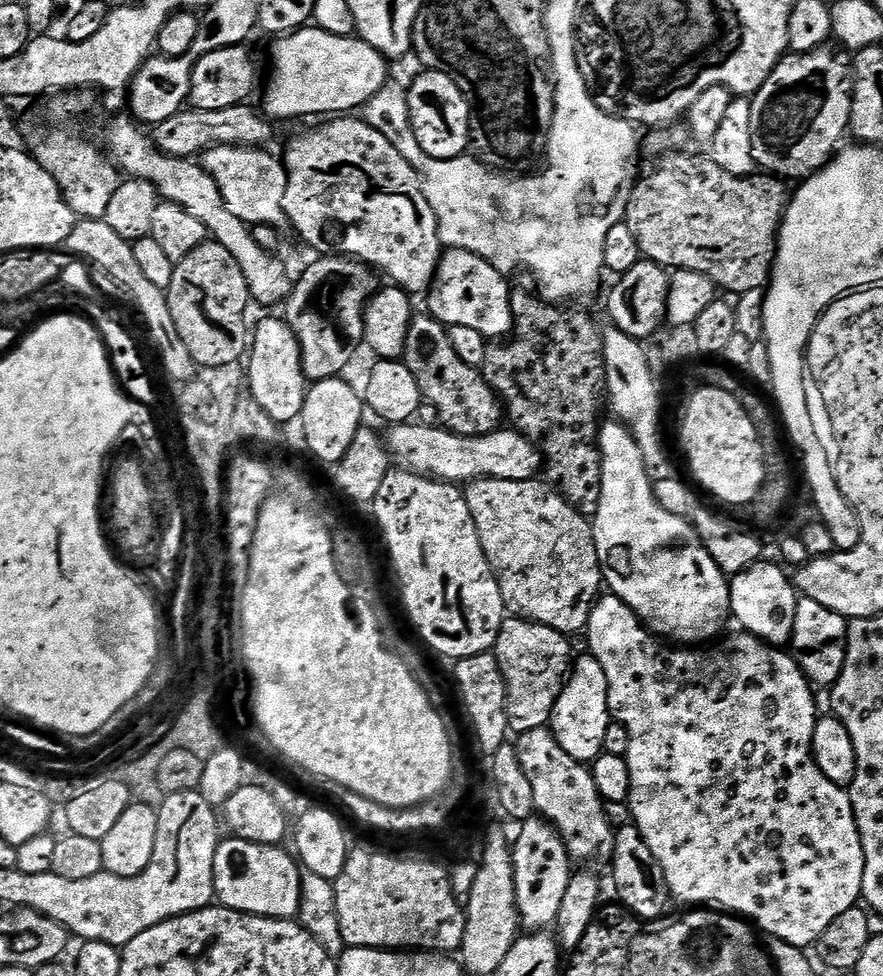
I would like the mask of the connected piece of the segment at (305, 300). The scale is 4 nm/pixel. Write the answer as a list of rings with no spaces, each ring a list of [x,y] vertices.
[[[324,254],[305,270],[299,277],[295,277],[292,292],[283,305],[283,319],[292,327],[292,333],[300,343],[302,354],[302,366],[304,375],[309,381],[331,380],[339,377],[340,372],[356,356],[356,351],[364,344],[364,309],[367,308],[369,300],[378,291],[377,273],[373,269],[363,265],[358,260],[347,256],[335,254]]]

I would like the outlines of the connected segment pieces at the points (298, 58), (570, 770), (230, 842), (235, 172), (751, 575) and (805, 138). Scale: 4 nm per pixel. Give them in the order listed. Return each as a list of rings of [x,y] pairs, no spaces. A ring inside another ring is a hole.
[[[305,26],[271,43],[272,73],[268,76],[262,112],[276,122],[296,120],[299,116],[355,113],[355,108],[363,109],[367,100],[374,98],[390,80],[389,61],[355,35],[339,37],[317,26]]]
[[[551,727],[526,730],[515,739],[516,757],[522,766],[522,774],[526,774],[534,789],[537,813],[560,831],[573,861],[585,860],[584,864],[588,866],[607,865],[614,854],[616,829],[608,821],[606,801],[598,794],[598,786],[594,786],[591,767],[570,758],[557,742]]]
[[[235,838],[221,839],[214,854],[215,899],[223,907],[245,912],[251,916],[265,916],[275,920],[290,920],[300,906],[301,865],[287,847],[259,844]]]
[[[218,146],[202,153],[204,169],[218,182],[222,198],[230,210],[249,226],[269,224],[281,230],[289,227],[288,216],[284,213],[284,199],[288,185],[288,171],[284,169],[279,155],[271,156],[263,147],[242,148],[240,146]]]
[[[761,562],[731,577],[732,607],[730,612],[734,620],[736,616],[737,622],[740,623],[739,627],[743,631],[756,636],[766,644],[784,646],[792,639],[798,593],[789,573],[787,576],[783,572],[785,569],[779,563],[776,564]]]
[[[829,42],[809,52],[785,54],[774,66],[770,78],[751,97],[754,158],[765,173],[800,182],[819,172],[836,155],[840,139],[850,132],[853,59],[847,48]]]

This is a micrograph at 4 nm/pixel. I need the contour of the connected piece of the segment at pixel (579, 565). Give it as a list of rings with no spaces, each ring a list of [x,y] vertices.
[[[487,476],[485,480],[471,481],[463,494],[470,506],[482,550],[496,576],[505,609],[513,617],[533,620],[535,624],[545,624],[565,634],[583,633],[592,607],[602,592],[600,559],[589,517],[573,508],[551,483],[540,478],[503,480]]]

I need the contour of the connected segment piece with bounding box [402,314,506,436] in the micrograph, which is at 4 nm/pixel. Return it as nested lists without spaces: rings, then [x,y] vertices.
[[[416,314],[406,338],[403,362],[418,381],[421,397],[436,407],[441,425],[459,436],[485,436],[497,431],[506,413],[495,390],[482,379],[481,369],[466,366],[448,337],[448,328],[430,315]]]

